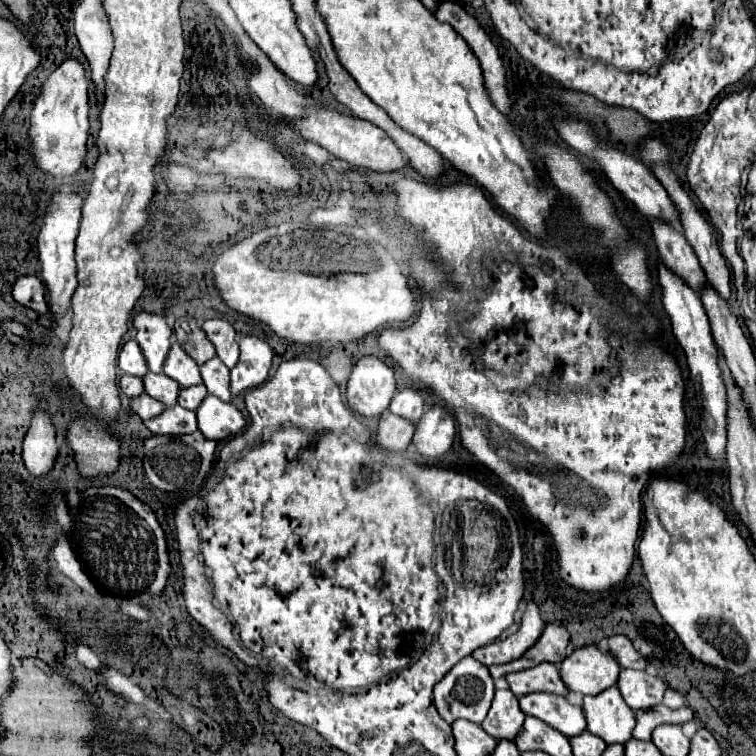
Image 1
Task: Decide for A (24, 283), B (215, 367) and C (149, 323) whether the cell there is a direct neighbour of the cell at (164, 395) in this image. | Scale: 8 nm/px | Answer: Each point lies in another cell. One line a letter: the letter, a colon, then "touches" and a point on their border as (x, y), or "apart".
A: apart
B: apart
C: touches (154, 372)

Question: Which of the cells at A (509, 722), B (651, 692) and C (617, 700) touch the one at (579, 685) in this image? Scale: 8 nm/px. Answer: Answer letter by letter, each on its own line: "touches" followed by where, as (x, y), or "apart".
A: apart
B: touches (618, 676)
C: touches (601, 691)

